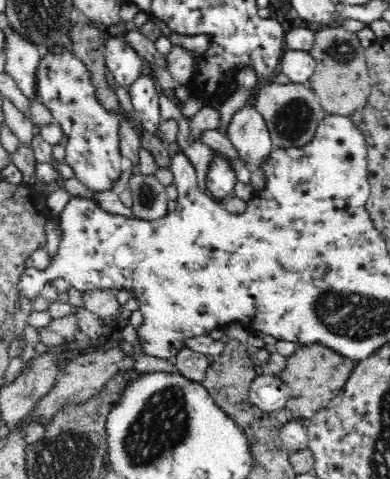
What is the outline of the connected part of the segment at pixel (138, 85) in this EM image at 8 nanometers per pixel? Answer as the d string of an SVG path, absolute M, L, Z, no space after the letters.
M150 74L140 75L129 87L128 94L131 96L133 110L137 114L138 122L146 133L159 137L158 126L162 121L160 107L158 105L158 88Z

